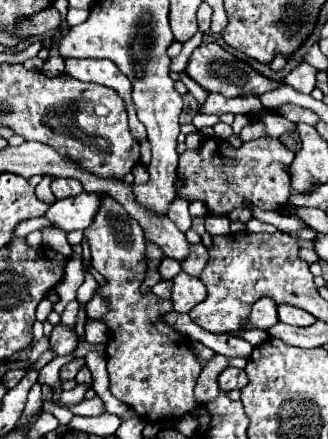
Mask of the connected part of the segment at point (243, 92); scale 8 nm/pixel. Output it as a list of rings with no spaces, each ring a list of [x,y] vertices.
[[[204,42],[200,48],[196,48],[188,60],[188,66],[184,70],[196,84],[200,84],[206,92],[220,92],[224,96],[260,96],[272,88],[278,86],[278,82],[272,82],[268,78],[264,78],[262,74],[258,74],[256,70],[252,70],[252,66],[248,66],[242,60],[236,60],[234,56],[230,56],[224,48],[220,48],[214,42]]]

